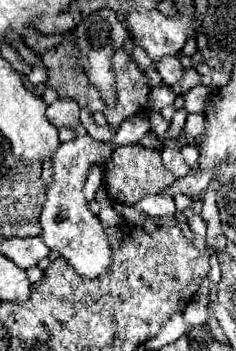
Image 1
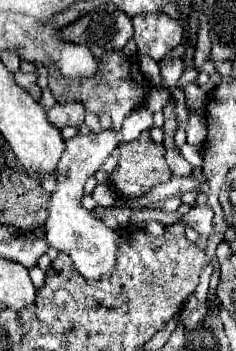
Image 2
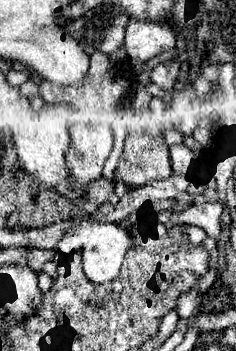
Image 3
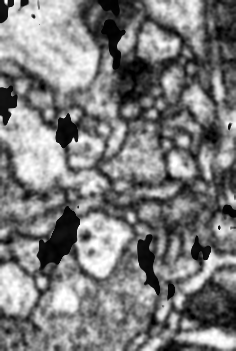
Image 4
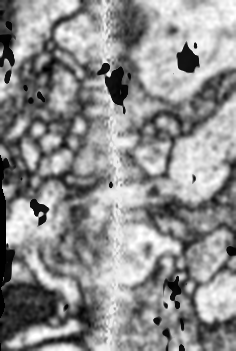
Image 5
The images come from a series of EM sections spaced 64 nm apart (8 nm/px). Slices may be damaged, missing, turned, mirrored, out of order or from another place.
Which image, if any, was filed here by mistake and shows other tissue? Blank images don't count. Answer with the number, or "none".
none

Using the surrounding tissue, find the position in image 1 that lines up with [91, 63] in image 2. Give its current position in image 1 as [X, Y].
[90, 65]

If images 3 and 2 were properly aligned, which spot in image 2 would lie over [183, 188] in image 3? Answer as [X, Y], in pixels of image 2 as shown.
[179, 191]

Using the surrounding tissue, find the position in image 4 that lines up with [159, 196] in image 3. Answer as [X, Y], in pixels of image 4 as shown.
[157, 199]

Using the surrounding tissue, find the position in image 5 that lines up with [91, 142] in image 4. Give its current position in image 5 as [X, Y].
[144, 149]

